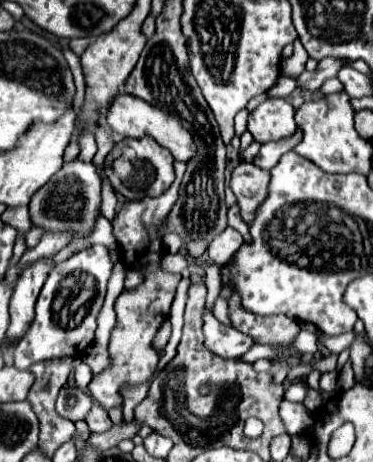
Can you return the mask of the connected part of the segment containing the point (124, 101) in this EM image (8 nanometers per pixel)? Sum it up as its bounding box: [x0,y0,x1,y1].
[106,93,194,161]

